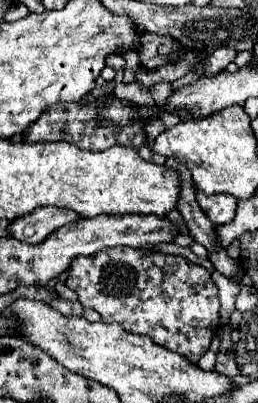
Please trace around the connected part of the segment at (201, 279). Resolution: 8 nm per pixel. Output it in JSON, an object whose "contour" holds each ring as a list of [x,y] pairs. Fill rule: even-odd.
{"contour":[[[112,247],[104,249],[92,257],[76,257],[70,263],[66,285],[76,291],[78,301],[84,307],[96,309],[102,315],[104,323],[118,323],[130,333],[146,335],[154,343],[180,353],[190,363],[198,363],[198,359],[208,351],[214,333],[220,327],[220,301],[218,289],[210,277],[210,273],[202,267],[190,267],[176,255],[164,255],[154,249],[132,249],[132,247]]]}

